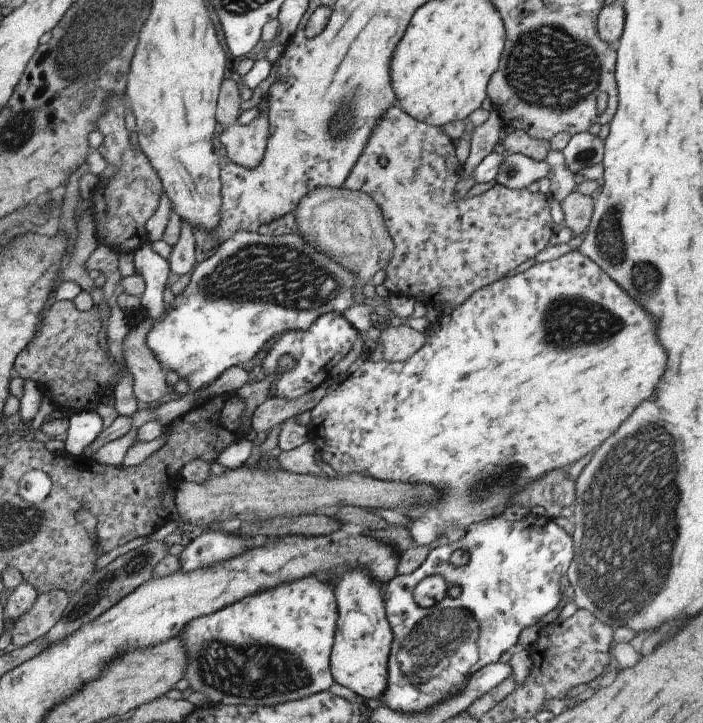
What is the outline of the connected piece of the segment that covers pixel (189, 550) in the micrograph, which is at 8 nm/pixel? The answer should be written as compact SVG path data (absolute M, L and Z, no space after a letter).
M205 532L193 540L182 540L183 549L178 555L180 570L192 571L196 568L212 567L224 560L232 559L251 547L256 547L262 539L238 537L232 532Z

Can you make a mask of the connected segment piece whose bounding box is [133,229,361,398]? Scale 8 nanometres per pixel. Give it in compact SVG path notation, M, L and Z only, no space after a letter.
M242 229L217 245L214 254L197 263L191 271L189 283L180 296L174 297L173 310L159 322L163 306L163 289L168 278L168 262L159 257L148 242L141 243L133 250L135 270L144 282L140 298L146 323L146 346L166 372L172 370L179 379L185 378L194 395L204 398L201 387L208 387L226 368L249 362L269 338L277 338L285 331L303 331L323 313L337 313L355 309L360 290L354 285L358 278L354 272L336 263L331 257L319 252L313 245L302 239L299 233L272 236L259 235Z

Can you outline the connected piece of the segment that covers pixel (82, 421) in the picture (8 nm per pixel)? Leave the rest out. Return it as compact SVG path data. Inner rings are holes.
M79 411L68 418L65 432L63 450L69 455L82 455L100 433L99 418L89 411Z

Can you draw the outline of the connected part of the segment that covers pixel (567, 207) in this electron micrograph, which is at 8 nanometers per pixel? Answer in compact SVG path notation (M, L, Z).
M575 190L571 191L559 201L563 221L558 229L567 228L571 232L571 237L579 236L590 221L593 205L589 195L582 195Z

